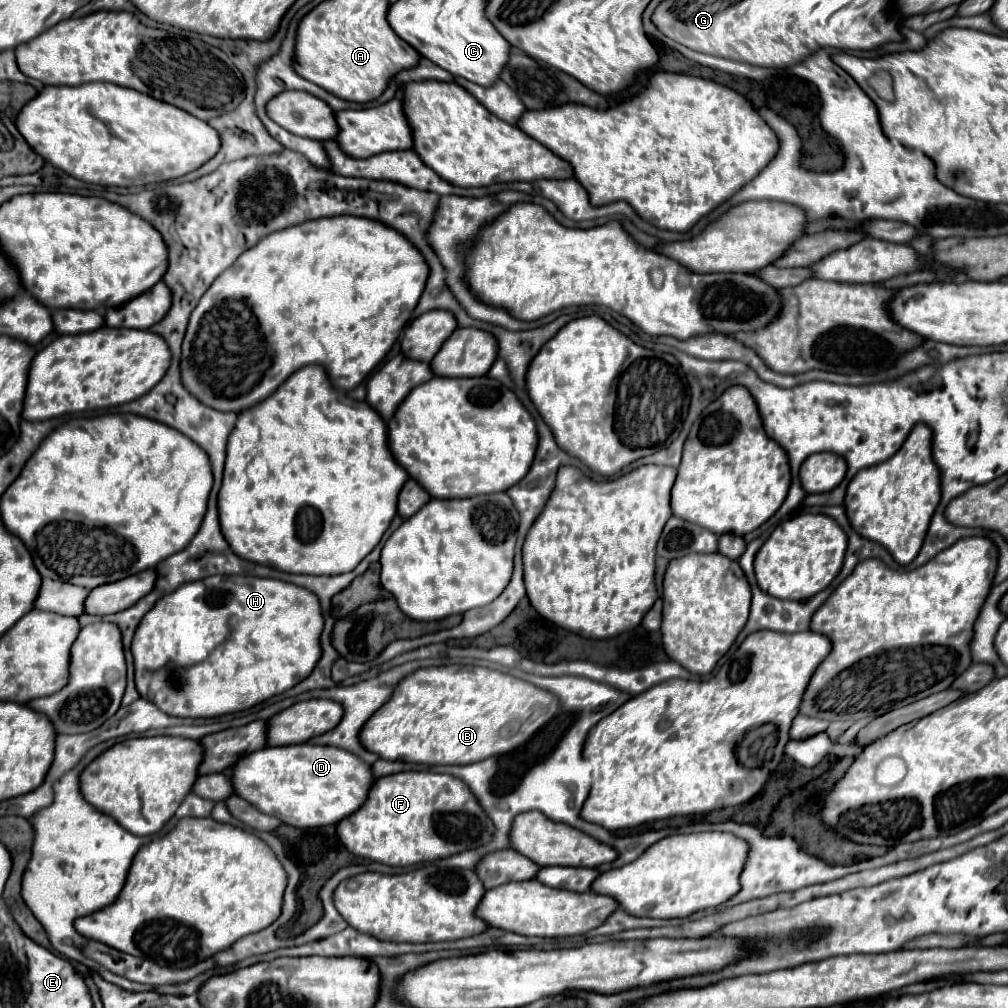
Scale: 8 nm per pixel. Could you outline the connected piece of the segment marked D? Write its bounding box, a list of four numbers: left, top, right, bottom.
[231,742,373,828]

